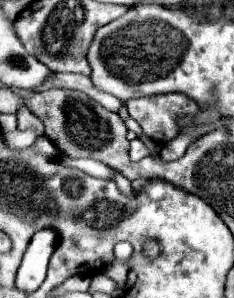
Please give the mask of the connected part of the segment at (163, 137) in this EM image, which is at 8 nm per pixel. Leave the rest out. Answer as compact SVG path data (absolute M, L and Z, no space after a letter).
M158 94L158 96L146 96L146 98L134 98L126 102L126 108L130 112L130 116L142 126L144 134L156 142L158 146L166 146L170 140L174 140L178 136L178 120L182 116L196 116L198 114L198 106L194 100L190 100L184 94Z

